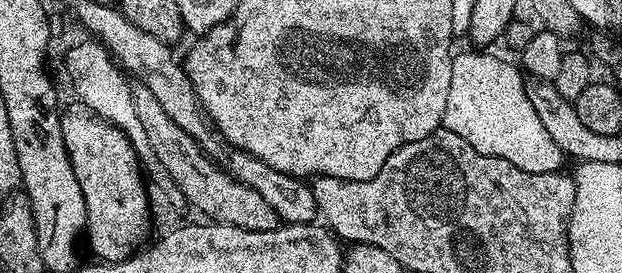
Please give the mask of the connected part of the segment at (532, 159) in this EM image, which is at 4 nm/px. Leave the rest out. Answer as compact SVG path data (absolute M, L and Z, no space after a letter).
M454 55L443 127L459 134L479 154L503 158L524 172L562 171L567 155L547 134L526 92L526 81L521 80L522 71L513 64L497 56Z

